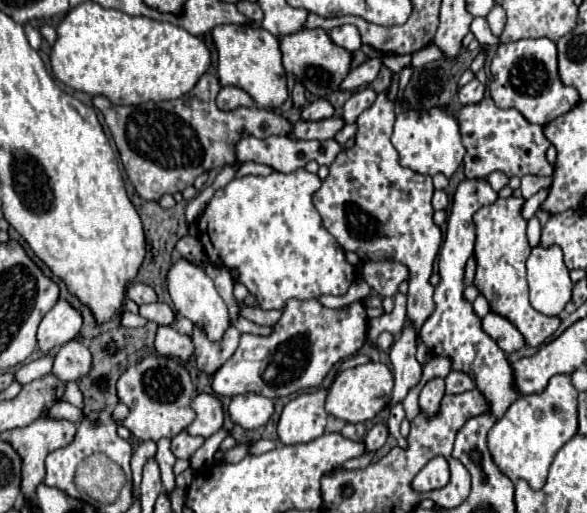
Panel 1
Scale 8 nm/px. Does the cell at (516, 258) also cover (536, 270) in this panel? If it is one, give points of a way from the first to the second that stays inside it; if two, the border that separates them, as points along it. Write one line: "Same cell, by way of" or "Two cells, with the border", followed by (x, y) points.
Two cells, with the border (532, 249), (526, 264), (526, 278), (531, 305), (533, 309), (543, 313), (543, 315), (547, 315), (547, 317), (561, 317)

